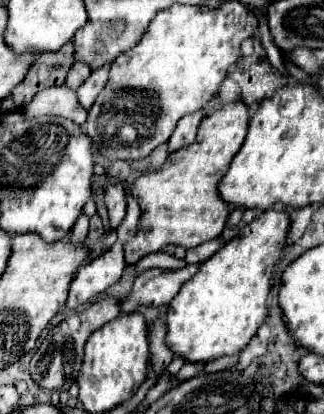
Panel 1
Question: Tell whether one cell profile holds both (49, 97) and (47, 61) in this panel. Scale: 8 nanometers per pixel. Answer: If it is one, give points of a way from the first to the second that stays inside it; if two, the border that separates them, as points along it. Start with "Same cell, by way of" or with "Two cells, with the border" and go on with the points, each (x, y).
Two cells, with the border (25, 107), (34, 99), (34, 96), (37, 95), (39, 91), (42, 91), (44, 88), (59, 86), (65, 83)

